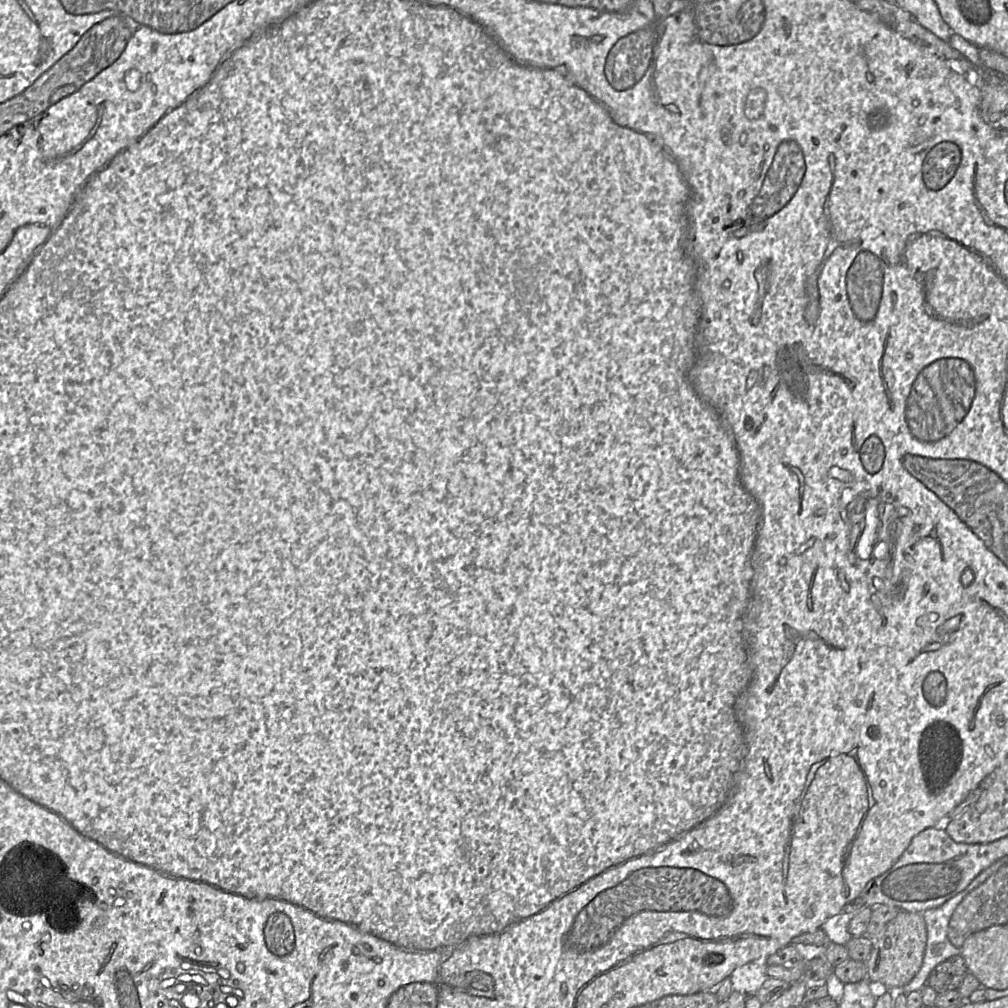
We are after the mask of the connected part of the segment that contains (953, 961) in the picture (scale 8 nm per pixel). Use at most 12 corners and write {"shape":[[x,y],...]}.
{"shape":[[956,955],[936,966],[926,985],[938,993],[957,990],[968,973]]}

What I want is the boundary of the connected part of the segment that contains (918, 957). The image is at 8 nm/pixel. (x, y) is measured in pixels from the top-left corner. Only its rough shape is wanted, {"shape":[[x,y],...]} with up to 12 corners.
{"shape":[[901,910],[872,938],[867,979],[899,992],[920,970],[923,916]]}

